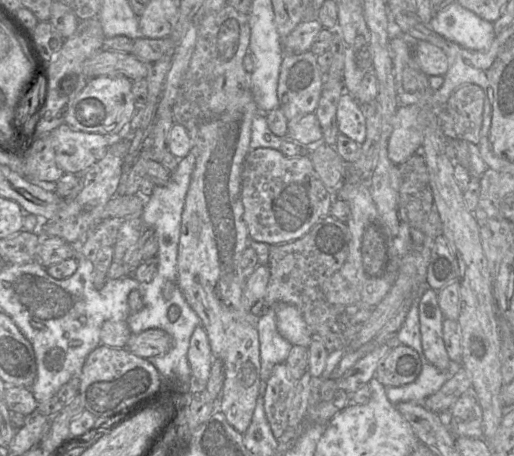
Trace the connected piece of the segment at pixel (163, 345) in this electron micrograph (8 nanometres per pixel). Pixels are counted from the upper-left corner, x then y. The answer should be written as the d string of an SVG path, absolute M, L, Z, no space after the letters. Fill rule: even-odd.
M148 329L139 334L131 334L126 349L133 354L150 358L166 353L173 345L172 337L162 329Z

